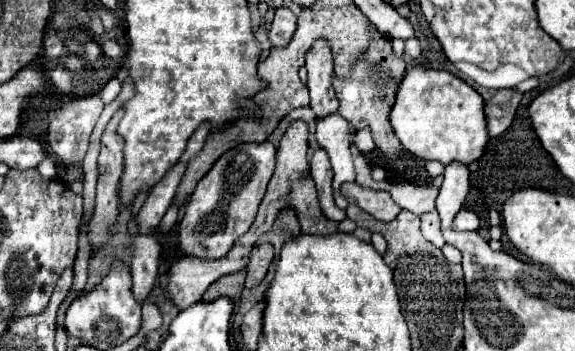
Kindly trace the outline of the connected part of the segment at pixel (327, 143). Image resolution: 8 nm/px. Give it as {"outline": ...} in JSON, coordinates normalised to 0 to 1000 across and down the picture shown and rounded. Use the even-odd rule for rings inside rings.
{"outline":[[[590,319],[565,330],[565,336],[551,336],[551,405],[555,416],[562,416],[576,450],[576,473],[579,473],[579,550],[586,590],[602,598],[607,575],[591,547],[597,519],[614,519],[617,513],[617,490],[614,490],[614,462],[610,462],[610,439],[607,439],[607,416],[614,405],[617,387],[617,365],[610,365],[610,353],[603,353],[603,342],[597,342],[597,330],[590,330]]]}

